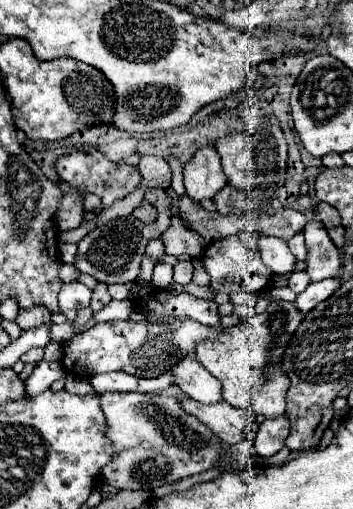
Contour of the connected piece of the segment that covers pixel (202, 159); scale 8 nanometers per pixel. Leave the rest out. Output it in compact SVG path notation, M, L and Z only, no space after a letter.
M212 142L202 146L186 162L184 186L186 194L196 202L200 202L202 198L214 198L214 194L226 186L226 178L220 166L220 156Z

